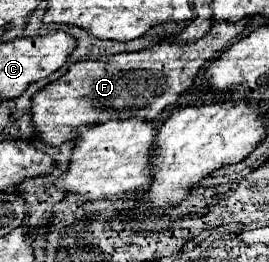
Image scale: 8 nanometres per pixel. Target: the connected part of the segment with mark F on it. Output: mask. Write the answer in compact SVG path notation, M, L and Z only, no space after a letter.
M241 20L237 24L231 22L215 22L211 30L205 34L205 38L199 38L193 44L169 44L161 42L153 48L139 50L133 54L121 54L115 58L109 58L107 62L75 62L69 66L69 70L55 82L49 82L45 88L41 88L35 98L31 100L31 120L37 138L45 146L61 146L63 142L71 140L75 136L75 130L81 126L97 126L107 120L125 120L125 118L141 118L141 120L155 120L163 108L173 104L183 90L187 90L193 84L193 78L197 76L197 70L203 68L215 52L221 52L229 40L239 36L245 30L247 20Z

